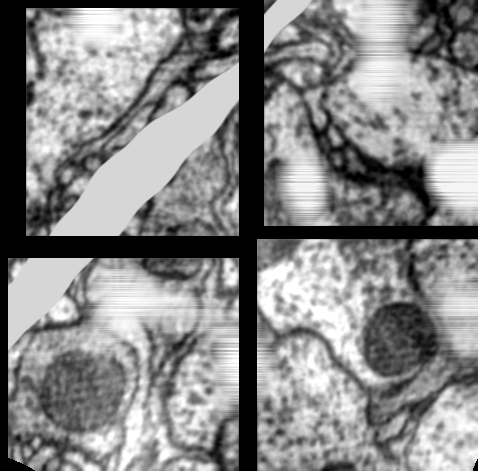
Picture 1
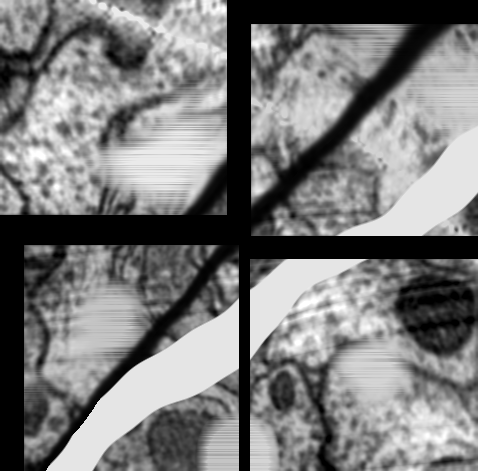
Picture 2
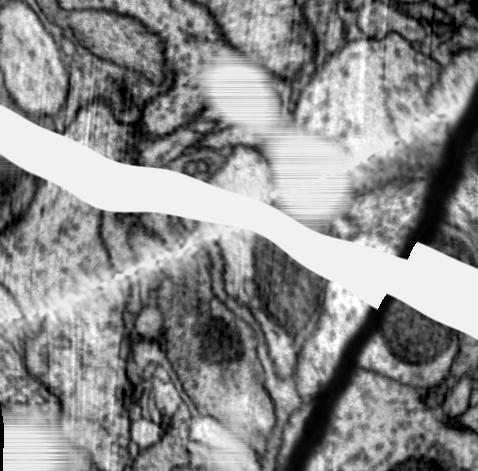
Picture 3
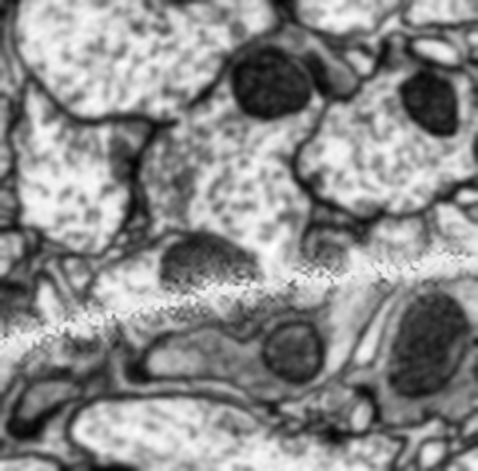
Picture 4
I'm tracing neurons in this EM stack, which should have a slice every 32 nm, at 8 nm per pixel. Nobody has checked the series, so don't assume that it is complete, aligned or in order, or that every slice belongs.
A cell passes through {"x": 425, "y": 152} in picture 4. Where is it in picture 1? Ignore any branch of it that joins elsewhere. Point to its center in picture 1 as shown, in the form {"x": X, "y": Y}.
{"x": 315, "y": 461}

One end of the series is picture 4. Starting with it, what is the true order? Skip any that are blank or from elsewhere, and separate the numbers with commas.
4, 1, 3, 2

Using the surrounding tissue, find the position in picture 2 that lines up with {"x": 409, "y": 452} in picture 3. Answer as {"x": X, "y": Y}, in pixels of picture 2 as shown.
{"x": 446, "y": 455}

